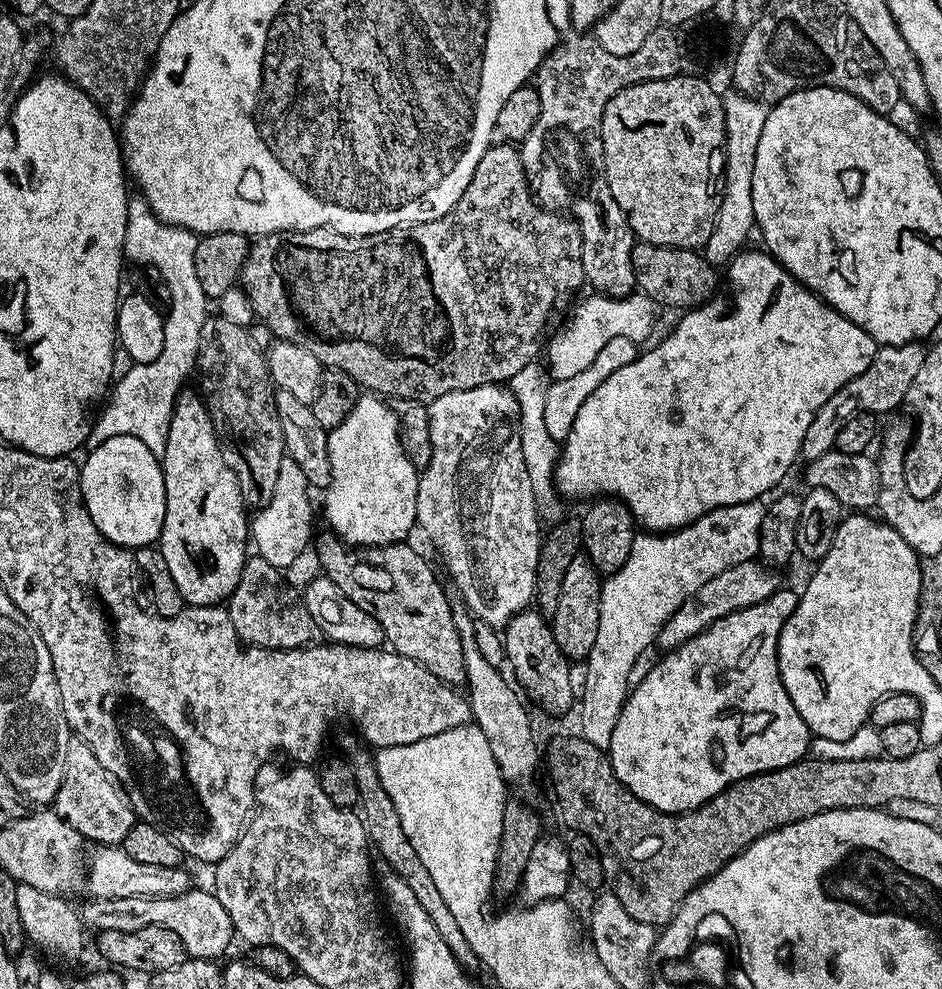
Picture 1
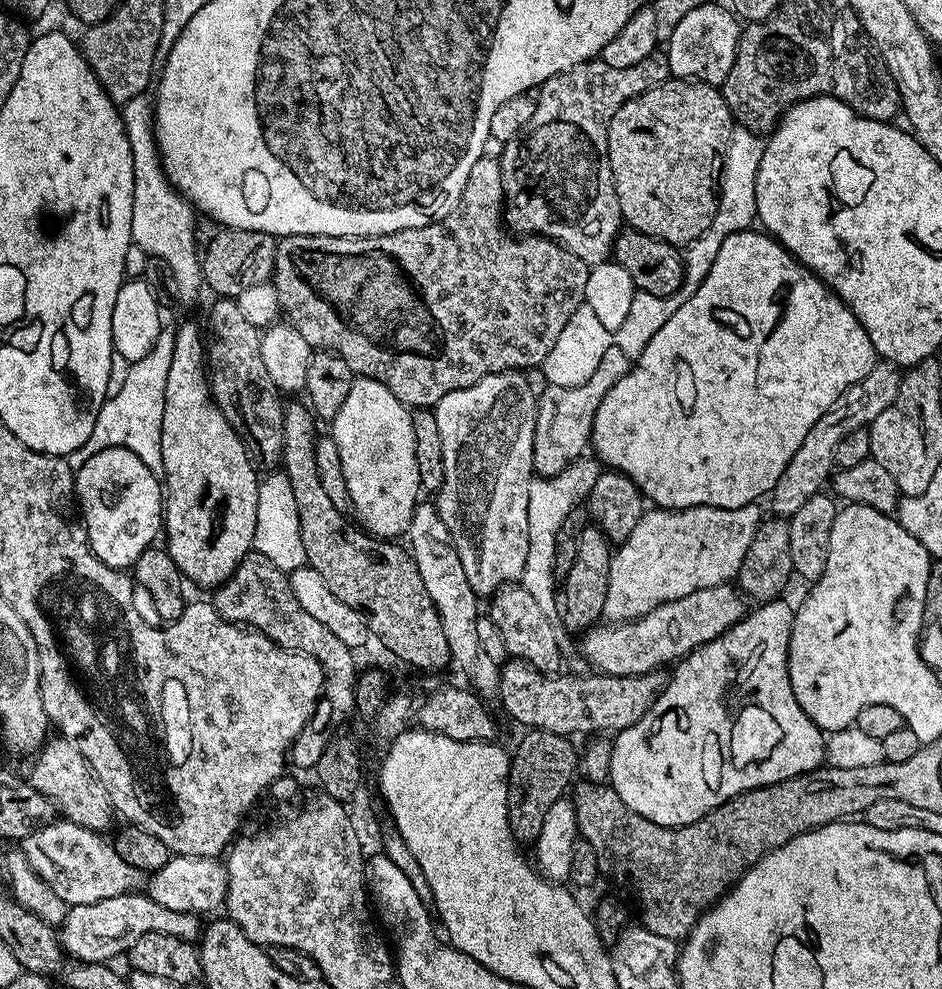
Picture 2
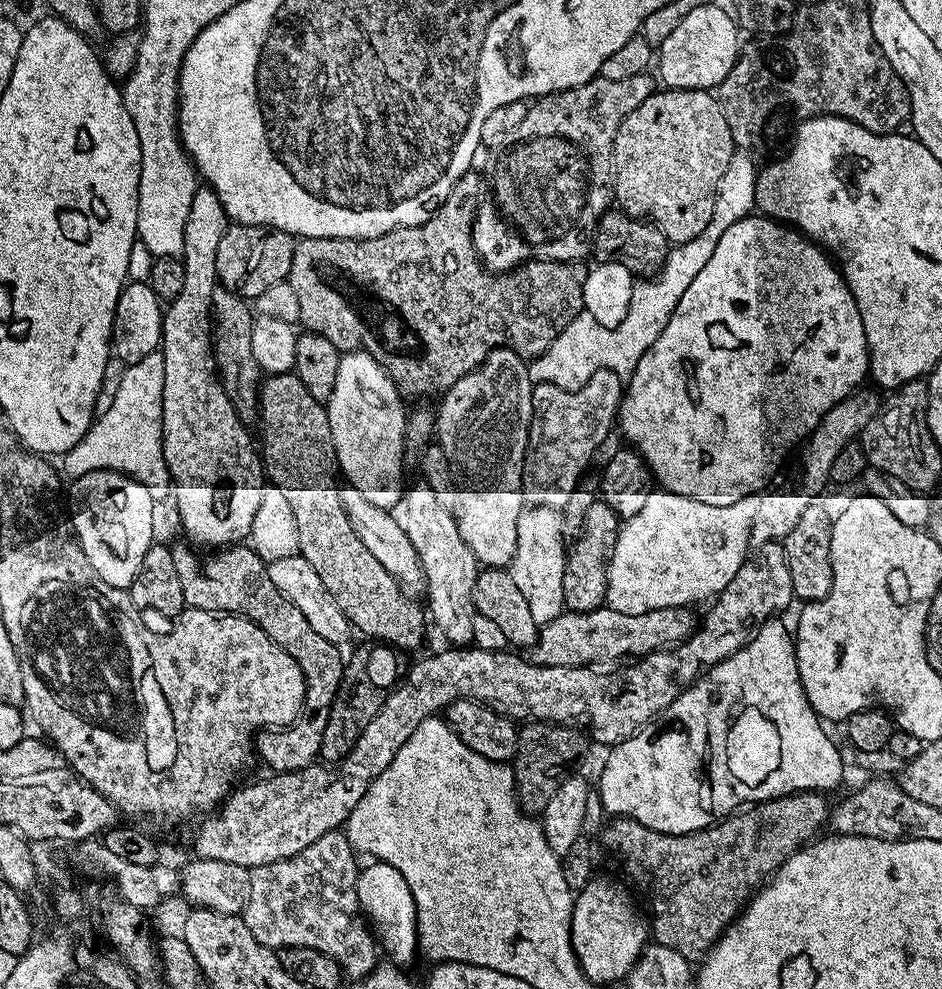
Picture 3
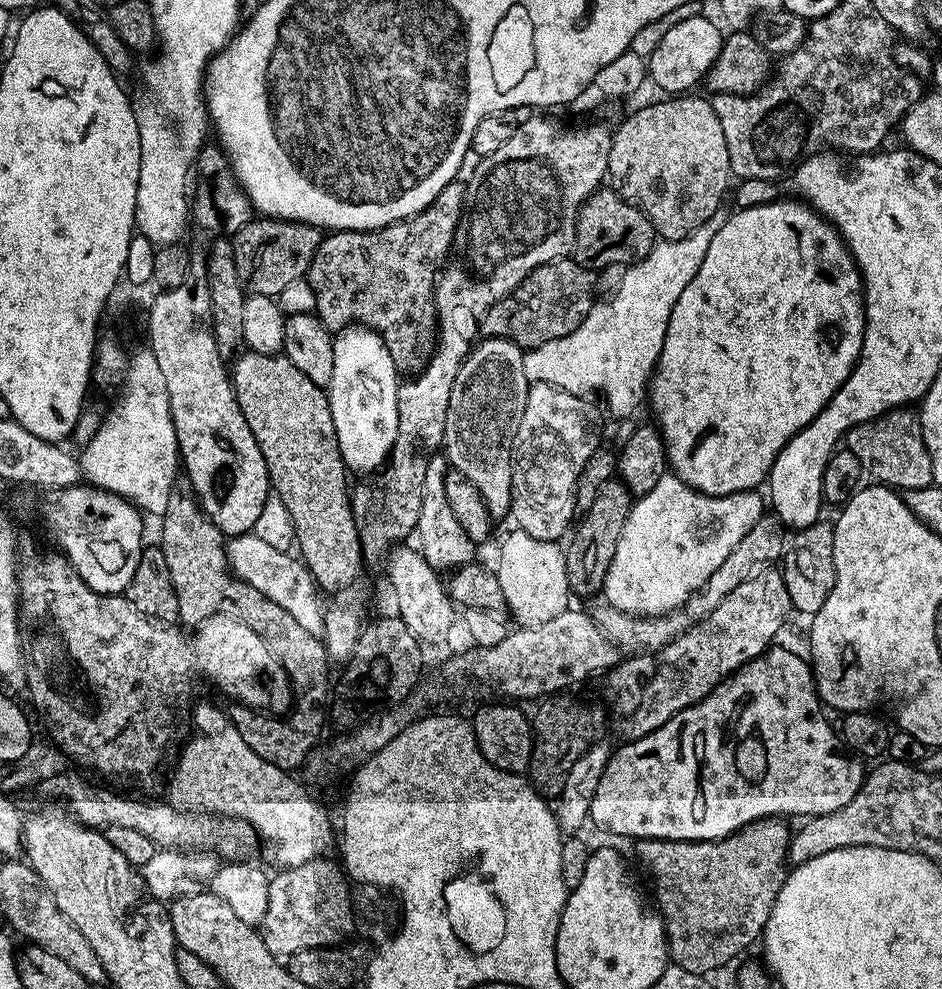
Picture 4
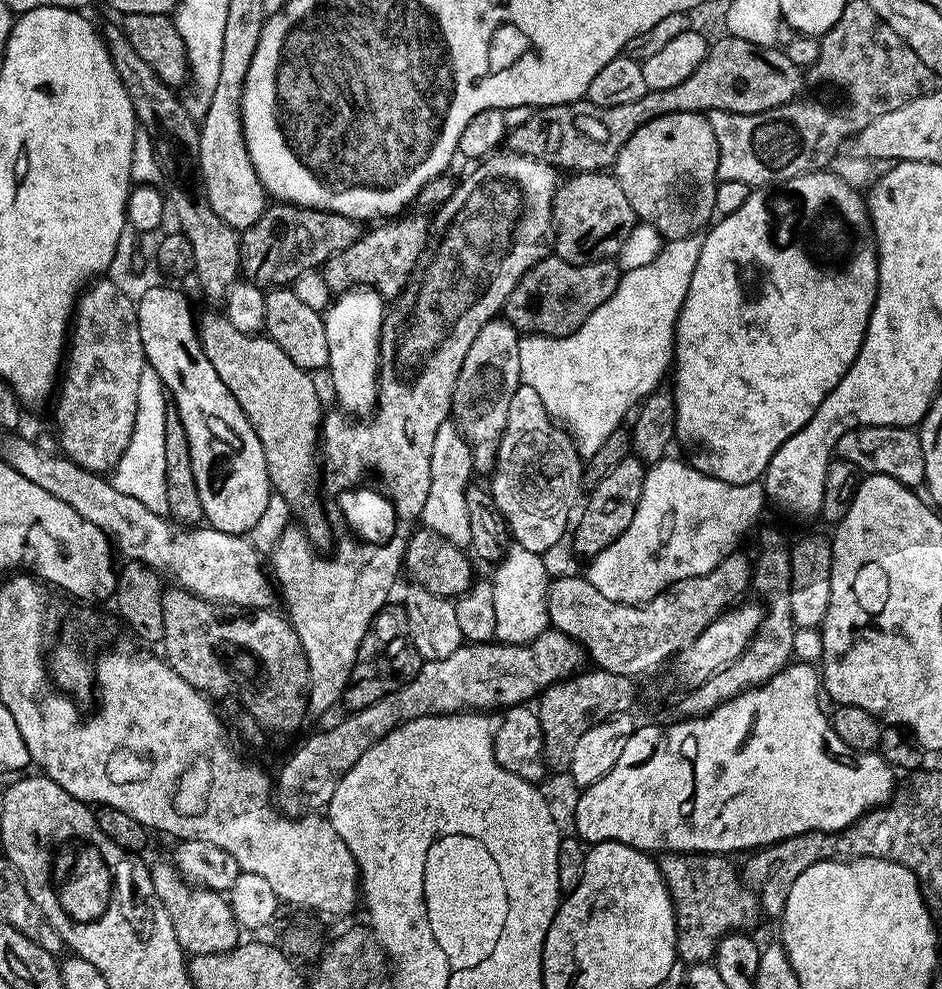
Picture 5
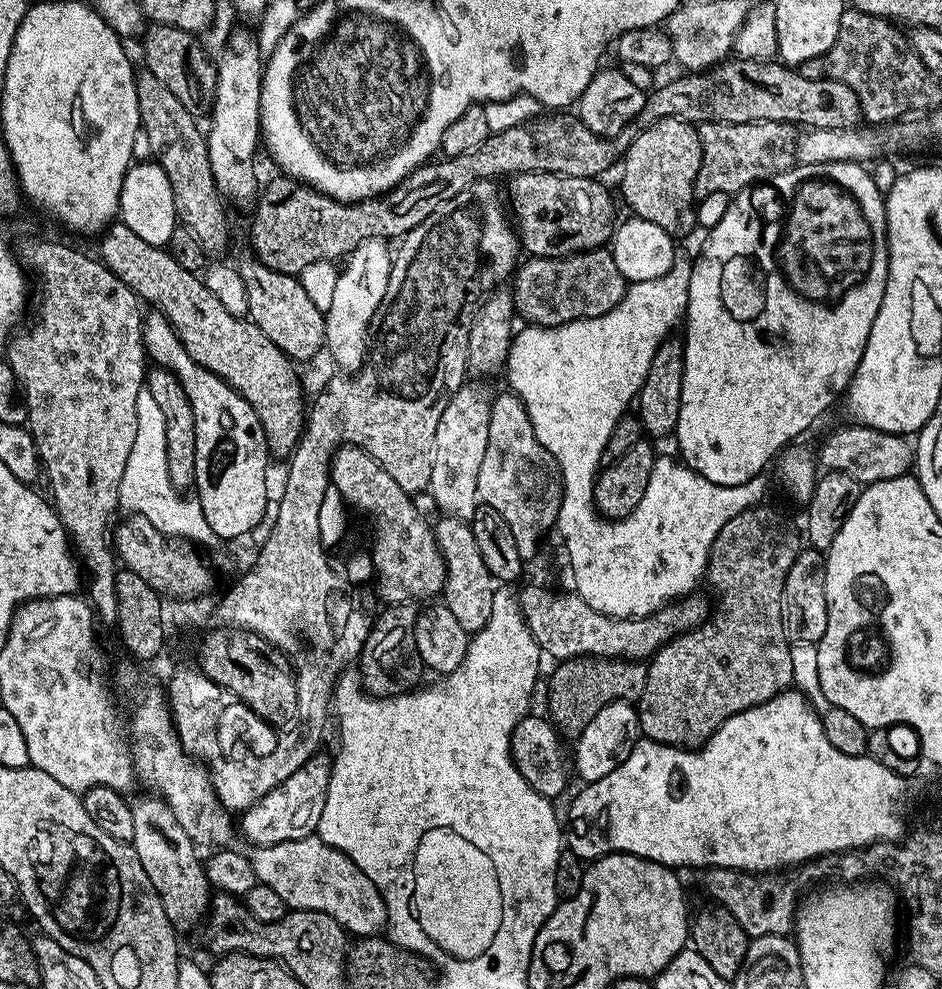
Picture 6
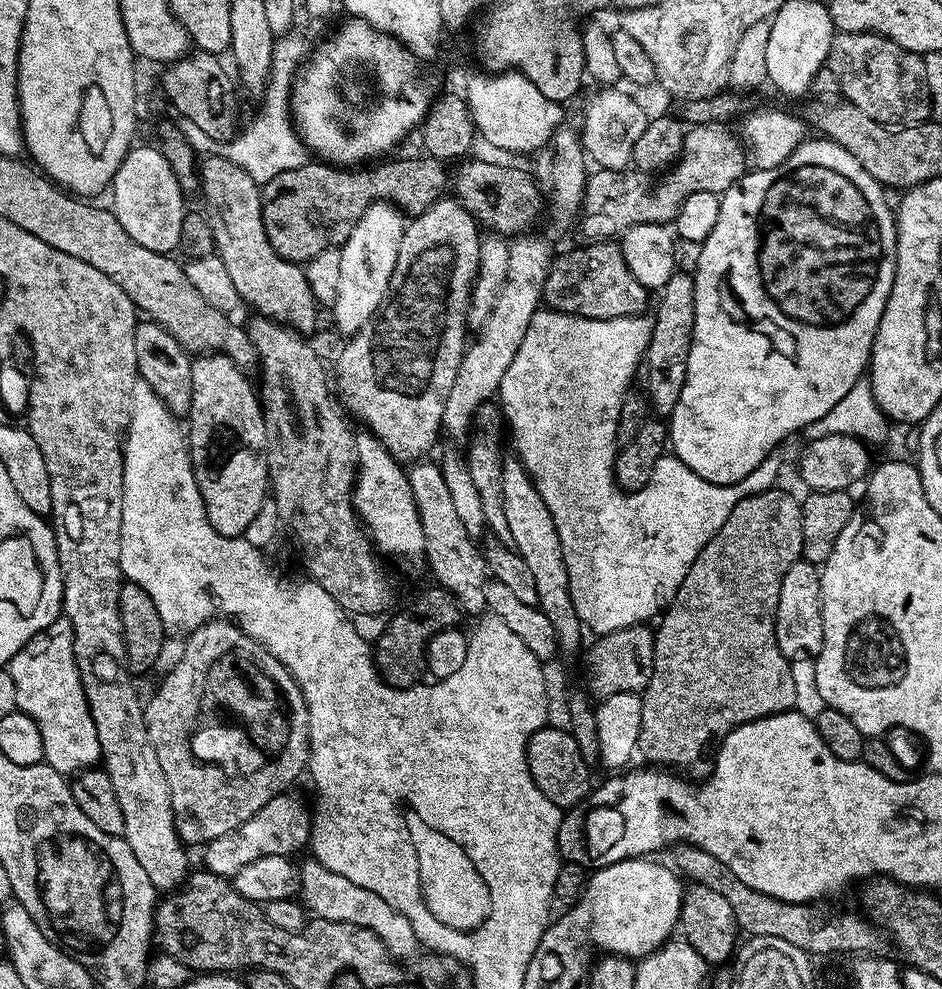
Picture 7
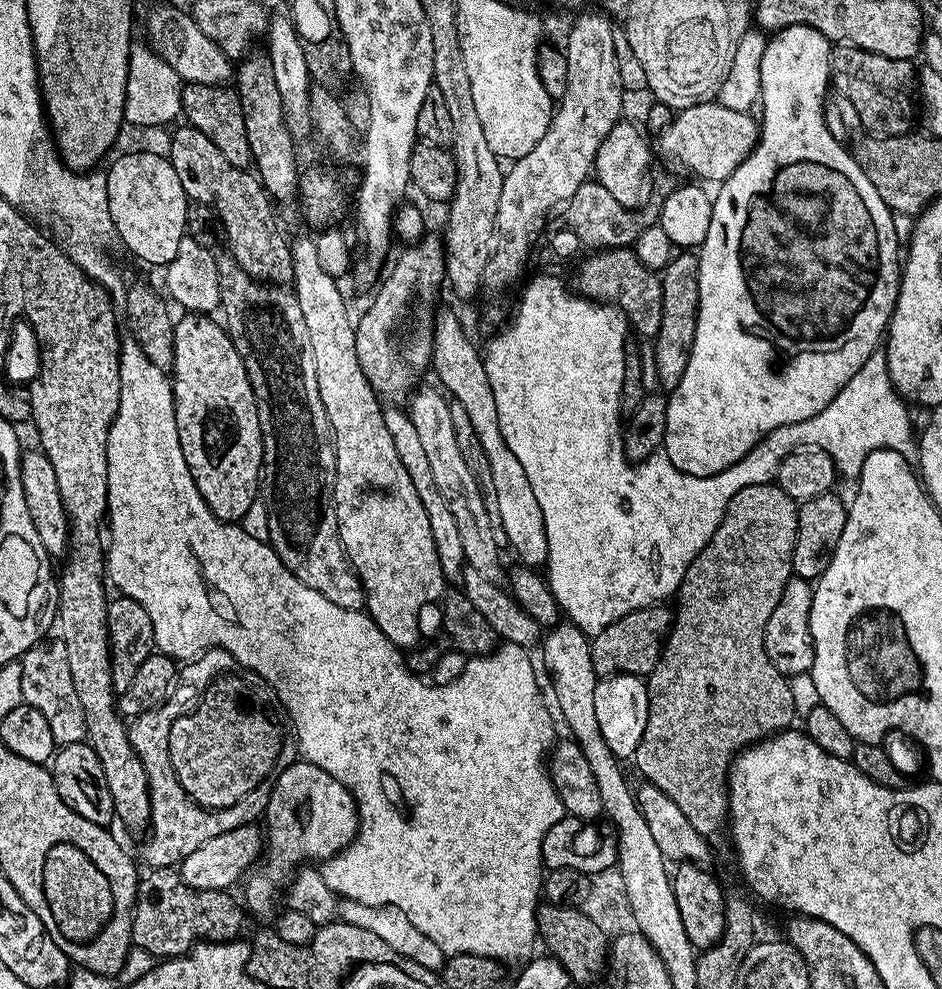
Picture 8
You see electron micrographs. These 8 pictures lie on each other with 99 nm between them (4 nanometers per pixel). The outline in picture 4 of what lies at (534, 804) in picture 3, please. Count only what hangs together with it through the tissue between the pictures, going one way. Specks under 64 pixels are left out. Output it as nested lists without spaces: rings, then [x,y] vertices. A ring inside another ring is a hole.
[[[553,694],[547,698],[541,699],[535,705],[536,713],[531,713],[532,722],[532,757],[528,763],[526,773],[527,779],[533,788],[545,798],[559,797],[562,786],[566,782],[566,774],[570,774],[570,766],[574,766],[574,762],[578,762],[580,755],[601,739],[600,736],[604,732],[604,724],[606,728],[606,712],[599,703],[583,704],[580,700],[568,696],[572,694]]]

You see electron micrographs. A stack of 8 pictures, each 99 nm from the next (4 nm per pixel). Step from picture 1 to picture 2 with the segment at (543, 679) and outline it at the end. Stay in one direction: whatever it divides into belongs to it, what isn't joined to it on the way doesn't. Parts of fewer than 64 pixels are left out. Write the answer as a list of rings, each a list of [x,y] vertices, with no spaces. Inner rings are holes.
[[[519,582],[503,584],[490,597],[492,605],[486,608],[486,615],[498,626],[502,634],[502,642],[506,642],[506,650],[513,660],[521,660],[532,668],[545,674],[556,674],[560,668],[560,640],[556,637],[557,625],[546,614],[535,599]]]

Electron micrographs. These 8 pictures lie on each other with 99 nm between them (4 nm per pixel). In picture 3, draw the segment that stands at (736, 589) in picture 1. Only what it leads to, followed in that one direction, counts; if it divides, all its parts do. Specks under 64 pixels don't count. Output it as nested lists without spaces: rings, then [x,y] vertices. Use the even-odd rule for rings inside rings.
[[[610,607],[596,608],[592,612],[560,613],[554,622],[543,625],[534,645],[535,663],[567,668],[604,666],[607,660],[639,658],[660,652],[663,648],[675,648],[683,644],[697,627],[698,620],[692,617],[693,609],[663,608],[646,614],[622,614]],[[623,656],[628,656],[624,657]]]

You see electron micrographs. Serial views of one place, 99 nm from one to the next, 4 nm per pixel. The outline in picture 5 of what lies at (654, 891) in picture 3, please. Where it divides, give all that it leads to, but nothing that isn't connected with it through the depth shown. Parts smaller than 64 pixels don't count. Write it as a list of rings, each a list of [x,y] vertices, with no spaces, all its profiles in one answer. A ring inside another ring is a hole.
[[[665,852],[659,857],[676,915],[676,954],[685,965],[711,961],[725,936],[752,930],[762,920],[759,896],[742,882],[737,865],[728,860],[727,855],[714,852]]]

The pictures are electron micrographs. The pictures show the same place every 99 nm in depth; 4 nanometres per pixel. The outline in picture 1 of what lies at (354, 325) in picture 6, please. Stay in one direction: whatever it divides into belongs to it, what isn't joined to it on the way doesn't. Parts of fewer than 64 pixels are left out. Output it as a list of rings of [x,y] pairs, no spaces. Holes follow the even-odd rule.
[[[361,395],[354,410],[350,410],[346,422],[329,431],[328,449],[330,450],[330,486],[323,493],[324,516],[329,524],[327,527],[345,544],[360,548],[377,548],[383,544],[399,544],[407,541],[408,531],[417,527],[416,499],[420,478],[418,470],[402,450],[396,416],[391,407],[379,395]]]

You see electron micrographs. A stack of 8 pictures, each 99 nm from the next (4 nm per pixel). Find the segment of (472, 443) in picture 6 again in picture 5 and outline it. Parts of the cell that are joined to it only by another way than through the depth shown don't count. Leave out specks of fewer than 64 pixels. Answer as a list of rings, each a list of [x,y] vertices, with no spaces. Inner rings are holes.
[[[452,422],[438,426],[434,450],[430,450],[430,495],[426,498],[422,524],[461,550],[467,549],[472,542],[470,514],[466,510],[466,490],[473,483],[472,476],[472,451],[460,429]]]

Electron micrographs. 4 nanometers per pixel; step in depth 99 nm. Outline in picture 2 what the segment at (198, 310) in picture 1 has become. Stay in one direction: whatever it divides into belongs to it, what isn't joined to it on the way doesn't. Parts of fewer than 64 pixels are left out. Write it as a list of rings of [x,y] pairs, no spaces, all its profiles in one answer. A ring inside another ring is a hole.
[[[147,95],[130,98],[122,106],[126,138],[130,138],[130,154],[134,158],[134,206],[130,210],[132,242],[148,258],[162,258],[170,265],[180,287],[179,303],[192,304],[202,284],[201,253],[198,251],[194,209],[168,181],[160,165],[160,151],[156,148],[156,129],[152,123],[154,108]],[[164,330],[157,344],[141,361],[133,363],[125,374],[120,389],[105,400],[90,438],[66,457],[73,470],[81,468],[96,452],[107,448],[125,448],[142,458],[151,472],[163,473],[162,466],[162,410],[166,398],[166,374],[170,374],[170,358],[174,358],[174,335]]]

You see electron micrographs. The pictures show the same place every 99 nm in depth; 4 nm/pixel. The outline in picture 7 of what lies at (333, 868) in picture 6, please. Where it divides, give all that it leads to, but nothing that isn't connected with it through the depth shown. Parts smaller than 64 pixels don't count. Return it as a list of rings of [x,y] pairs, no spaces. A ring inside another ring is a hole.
[[[315,858],[298,868],[298,888],[302,893],[302,903],[313,917],[333,920],[334,922],[354,923],[355,926],[365,927],[372,930],[388,948],[393,957],[412,956],[418,949],[418,941],[414,934],[414,926],[403,914],[390,902],[386,902],[374,890],[366,890],[350,878],[344,878],[342,874],[336,874],[334,870],[328,870]],[[304,892],[304,896],[303,896]]]

